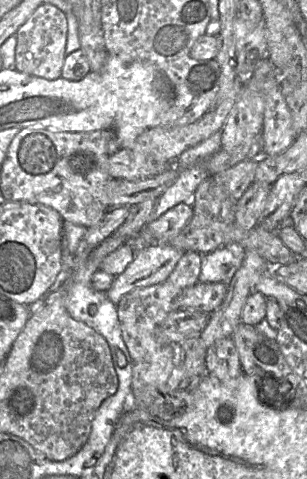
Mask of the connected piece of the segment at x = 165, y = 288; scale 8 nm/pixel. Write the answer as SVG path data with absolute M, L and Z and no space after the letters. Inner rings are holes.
M194 251L185 252L166 280L159 284L136 288L125 294L117 303L122 338L134 364L148 360L163 346L157 342L154 331L172 311L172 303L181 291L198 282L202 256Z

